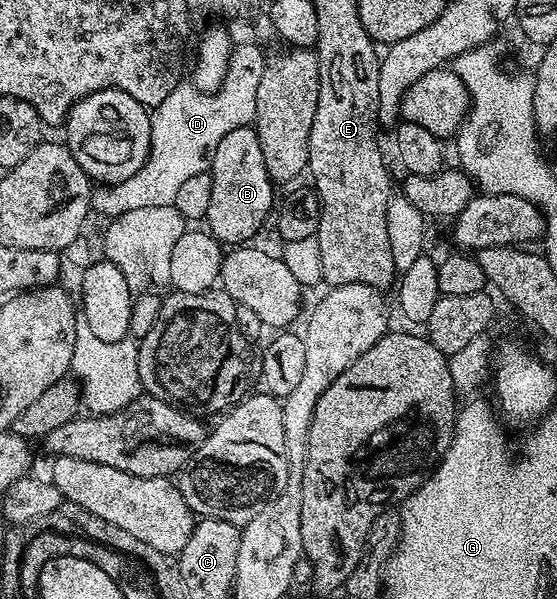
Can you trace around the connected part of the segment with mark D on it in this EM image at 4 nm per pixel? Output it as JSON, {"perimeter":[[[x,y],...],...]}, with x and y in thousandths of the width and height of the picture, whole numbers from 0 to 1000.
{"perimeter":[[[458,67],[418,73],[417,90],[409,100],[409,117],[395,147],[386,152],[361,152],[345,139],[318,142],[291,172],[284,172],[269,189],[269,252],[262,272],[233,299],[219,299],[208,309],[181,307],[167,314],[165,349],[180,354],[187,366],[212,359],[226,359],[226,352],[250,352],[255,346],[298,346],[312,342],[312,326],[348,292],[363,292],[381,280],[384,252],[391,252],[391,239],[413,225],[413,219],[427,219],[436,209],[451,210],[458,199],[458,167],[463,139],[469,137],[478,88],[465,82],[469,77]]]}

